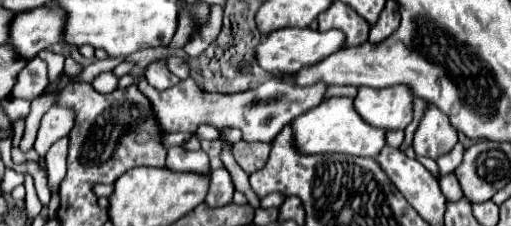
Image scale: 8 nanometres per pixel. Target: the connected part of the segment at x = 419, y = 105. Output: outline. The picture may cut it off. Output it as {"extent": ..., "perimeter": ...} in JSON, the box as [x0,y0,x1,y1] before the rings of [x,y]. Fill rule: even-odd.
{"extent":[400,97,428,151],"perimeter":[[[418,97],[414,98],[413,101],[413,120],[411,121],[410,125],[404,129],[406,131],[406,137],[404,137],[404,143],[402,143],[402,147],[400,147],[400,151],[406,151],[408,147],[410,147],[410,143],[412,143],[412,135],[414,135],[414,131],[418,129],[418,125],[420,123],[420,120],[426,111],[428,109],[428,101],[426,99],[421,99]]]}

